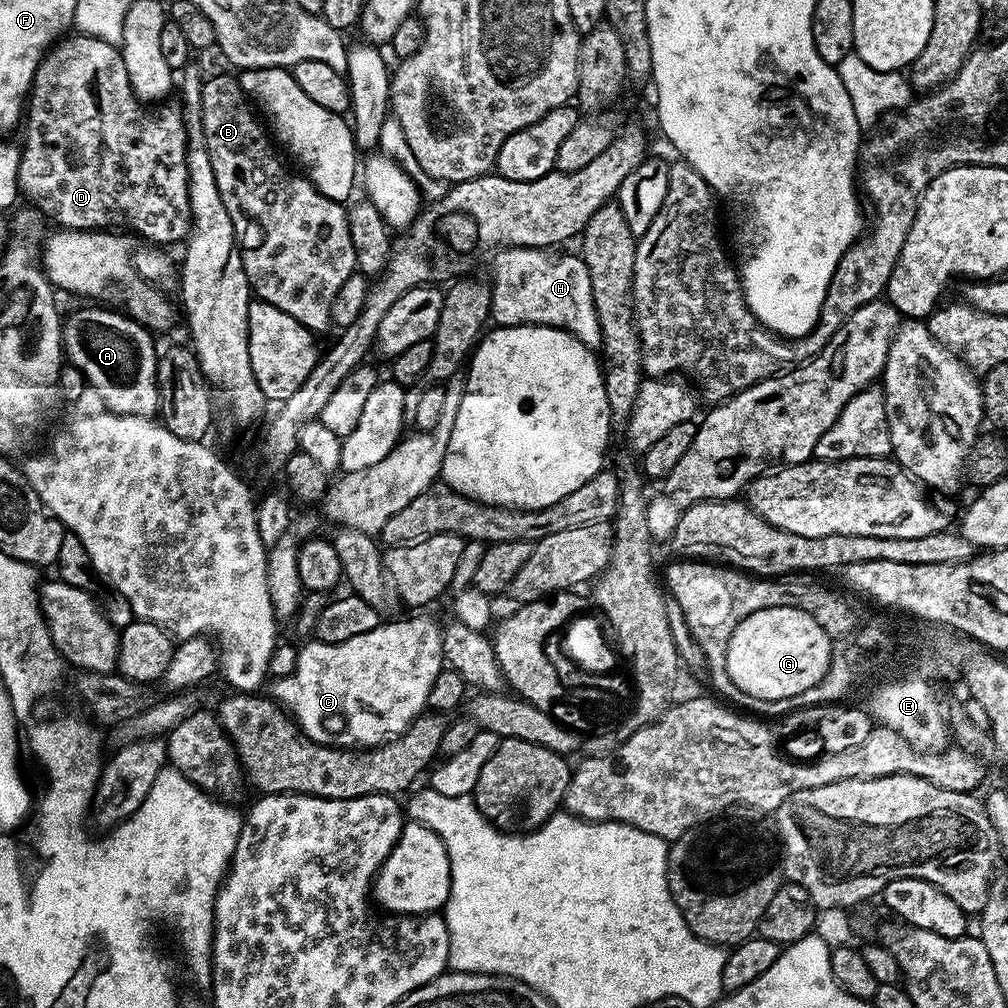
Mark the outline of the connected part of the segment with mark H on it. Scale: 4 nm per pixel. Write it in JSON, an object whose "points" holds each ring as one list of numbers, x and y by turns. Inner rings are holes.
{"points":[[501,248,492,260,492,314,491,319,500,323,506,330,519,324,545,324,554,330,561,328,561,333,575,336,576,320,580,320,580,312,588,308,588,300,594,302,594,294,590,286,590,270,586,270,583,259,579,255,548,256,547,251,538,248]]}

